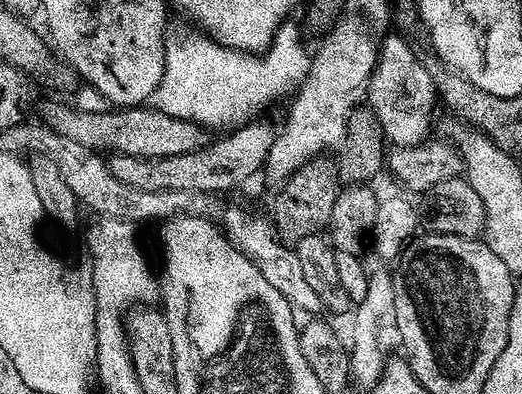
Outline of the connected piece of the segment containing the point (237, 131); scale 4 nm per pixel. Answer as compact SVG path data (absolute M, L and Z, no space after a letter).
M268 122L247 123L238 126L220 141L207 143L203 149L194 153L181 153L171 157L133 157L123 153L111 156L108 164L112 175L120 179L120 183L128 183L128 187L136 187L140 191L200 191L211 195L226 193L229 189L241 190L242 181L265 166L268 155L272 151L272 143L276 136Z

